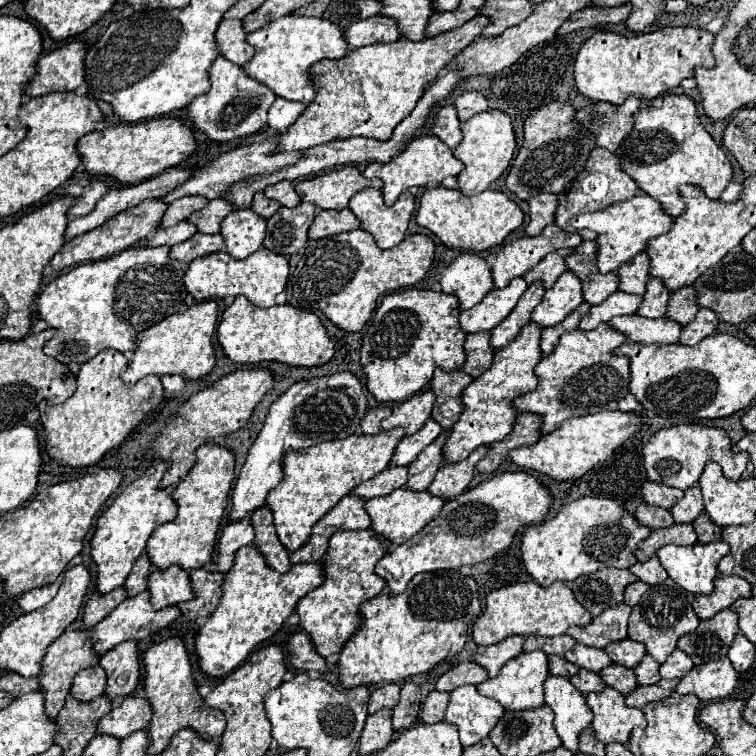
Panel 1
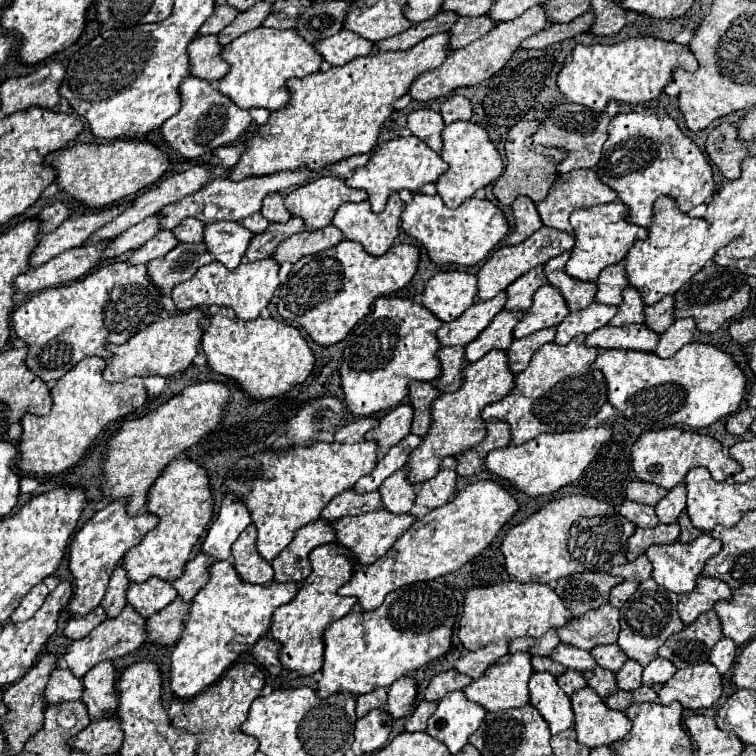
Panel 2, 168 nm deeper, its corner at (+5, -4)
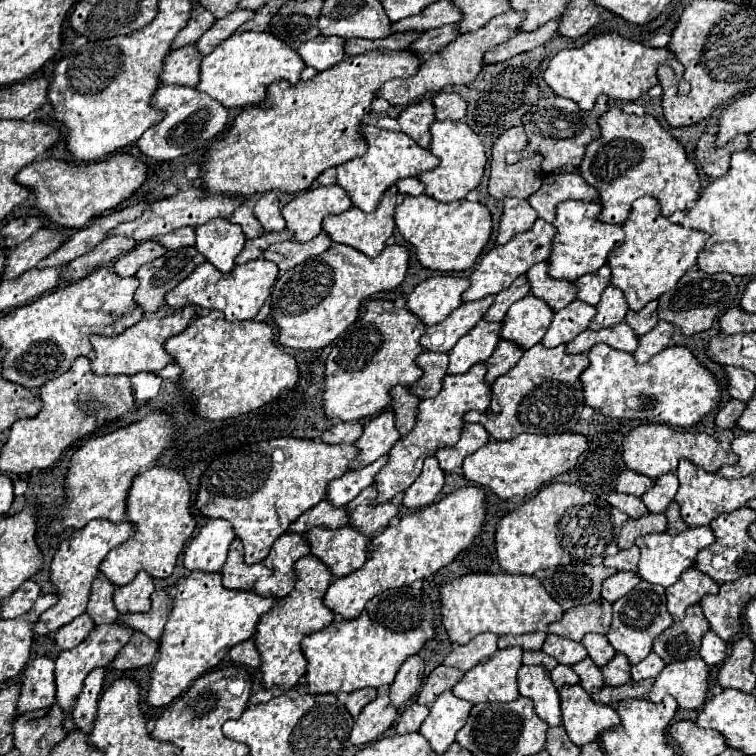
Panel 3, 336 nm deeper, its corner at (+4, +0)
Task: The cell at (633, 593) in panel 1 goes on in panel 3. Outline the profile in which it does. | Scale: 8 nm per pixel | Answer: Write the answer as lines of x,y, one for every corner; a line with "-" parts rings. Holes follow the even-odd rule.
616,573
612,577
608,577
602,583
602,597
610,603
618,601
620,597
628,595
636,585
640,583
640,577
636,573

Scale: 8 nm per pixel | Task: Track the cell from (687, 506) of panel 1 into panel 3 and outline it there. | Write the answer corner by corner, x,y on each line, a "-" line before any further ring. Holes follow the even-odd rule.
668,473
660,479
656,479
656,485
652,491
642,495
642,501
650,509
650,513
666,513
668,505
674,501
674,495
678,491
678,477
674,473

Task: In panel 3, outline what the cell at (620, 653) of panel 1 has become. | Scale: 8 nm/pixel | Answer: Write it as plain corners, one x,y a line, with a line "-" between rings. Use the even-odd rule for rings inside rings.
596,633
586,635
586,637
582,639
582,645
586,647
590,659
592,659
598,667
610,663
610,661
614,659
614,655
616,655
614,647
610,645
610,641
608,641
604,635
596,635

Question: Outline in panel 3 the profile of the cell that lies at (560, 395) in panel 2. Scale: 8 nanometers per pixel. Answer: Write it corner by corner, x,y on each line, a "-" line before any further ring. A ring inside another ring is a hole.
534,345
524,351
520,361
502,377
498,377
492,383
492,401
490,407
480,413
480,411
468,411
464,415
466,423
482,423
490,437
496,441
508,441
514,439
520,433
536,433
536,435
552,435
552,433
564,433
572,431
574,425
580,421
580,413
584,409
584,389
580,375
586,369
586,355
578,353
572,355
566,351
566,345
558,345
554,349
548,349
544,345

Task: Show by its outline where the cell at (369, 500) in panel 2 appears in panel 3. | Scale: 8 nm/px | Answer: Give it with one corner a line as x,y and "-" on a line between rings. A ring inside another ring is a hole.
328,499
320,501
316,507
312,507
310,511
306,511
304,515
300,515
292,527
288,531
294,531
294,533
308,533
310,527
314,525
324,525
324,527
342,527
342,525
348,525
350,521
350,513
348,509
342,505
342,507
334,507

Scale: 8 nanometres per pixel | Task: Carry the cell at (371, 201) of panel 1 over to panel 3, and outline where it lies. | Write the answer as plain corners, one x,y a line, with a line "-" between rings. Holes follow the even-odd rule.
392,185
384,195
382,201
378,205
378,209
374,213
364,213
358,207
350,207
348,211
340,213
340,215
328,215
322,223
322,229
332,237
332,241
336,243
344,243
350,245
358,251
362,251
368,257
376,257
382,253
382,249
386,247
388,237
394,233
394,209
396,209
396,197
398,197
398,187

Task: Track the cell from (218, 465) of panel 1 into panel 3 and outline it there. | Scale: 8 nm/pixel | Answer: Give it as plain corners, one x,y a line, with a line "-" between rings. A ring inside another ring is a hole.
162,465
142,471
128,493
128,521
138,527
134,537
112,549
102,561
100,571
118,587
130,583
138,571
146,571
158,579
170,577
178,555
196,529
196,519
190,511
190,483
184,473

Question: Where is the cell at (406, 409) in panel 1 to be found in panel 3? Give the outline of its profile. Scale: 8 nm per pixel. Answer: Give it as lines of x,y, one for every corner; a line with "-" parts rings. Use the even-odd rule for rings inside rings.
384,409
374,419
370,419
364,427
362,437
356,441
356,447
360,449
358,459
354,459
350,469
360,469
370,463
374,463
378,457
386,455
396,441
400,439
400,433
394,423
396,415
392,409

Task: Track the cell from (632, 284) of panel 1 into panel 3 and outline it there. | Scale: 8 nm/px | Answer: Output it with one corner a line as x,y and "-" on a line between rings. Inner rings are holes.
610,265
600,267
596,273
588,273
580,279
576,279
576,287
578,287
578,299
586,301
590,305
598,305
604,289
610,285
612,273
610,273

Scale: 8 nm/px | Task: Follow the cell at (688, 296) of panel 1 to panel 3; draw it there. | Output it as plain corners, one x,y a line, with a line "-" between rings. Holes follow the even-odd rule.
650,301
644,309
640,311
628,311
626,315
626,323
636,331
636,335
644,335
648,331
652,331
658,323
658,301

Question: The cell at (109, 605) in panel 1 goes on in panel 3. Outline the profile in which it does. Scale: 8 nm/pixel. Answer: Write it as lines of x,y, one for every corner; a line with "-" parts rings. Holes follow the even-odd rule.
82,613
82,615
80,615
78,619
74,619
72,623
60,627
60,629
56,631
54,639
56,639
56,643
58,643
62,649
72,649
72,647
76,647
78,643
82,643
92,629
94,629
92,617
90,617
88,613

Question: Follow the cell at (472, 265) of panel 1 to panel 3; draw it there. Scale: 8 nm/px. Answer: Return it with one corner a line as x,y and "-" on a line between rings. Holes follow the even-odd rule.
434,275
422,281
410,293
406,307
416,313
426,325
436,325
464,303
462,293
468,287
468,279
454,275

